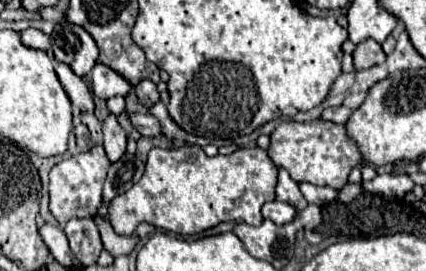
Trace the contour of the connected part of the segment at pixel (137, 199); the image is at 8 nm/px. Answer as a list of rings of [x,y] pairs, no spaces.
[[[183,145],[183,147],[177,147],[177,149],[153,147],[153,149],[149,151],[147,163],[145,163],[145,173],[143,173],[141,181],[135,183],[125,195],[119,195],[119,199],[115,199],[115,203],[111,203],[111,215],[109,215],[111,227],[113,227],[113,231],[115,231],[117,235],[133,235],[139,223],[151,223],[151,225],[155,225],[155,227],[159,227],[159,229],[173,231],[173,233],[177,233],[177,235],[193,235],[193,233],[203,233],[203,231],[207,231],[207,229],[211,229],[211,227],[215,227],[215,225],[219,225],[219,223],[223,223],[223,221],[243,221],[243,223],[249,223],[249,225],[259,225],[259,223],[263,223],[261,207],[263,207],[263,203],[267,203],[267,195],[273,193],[273,199],[275,199],[277,173],[279,173],[279,169],[275,167],[275,163],[273,163],[271,157],[267,155],[267,151],[265,151],[265,149],[259,149],[259,147],[255,147],[255,149],[237,149],[237,151],[231,153],[231,155],[217,155],[217,157],[207,157],[207,155],[203,153],[203,149],[197,147],[197,145]]]

